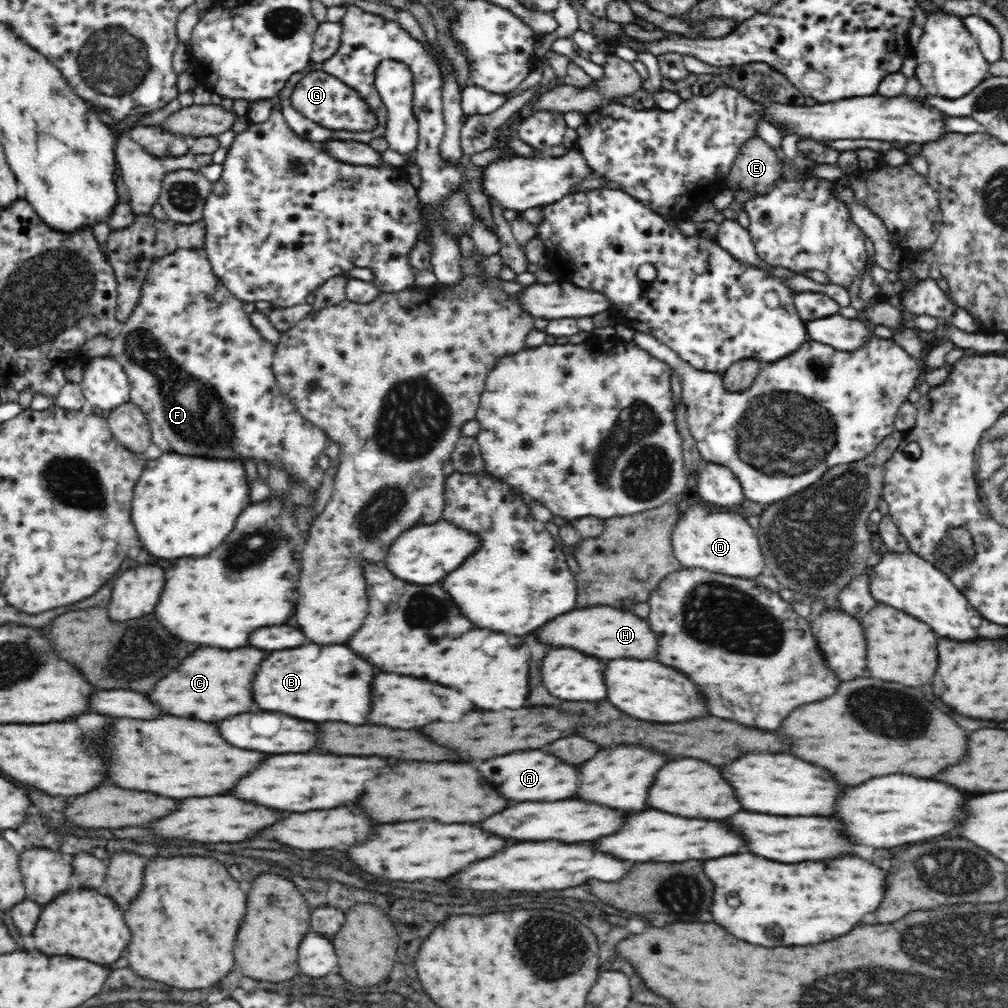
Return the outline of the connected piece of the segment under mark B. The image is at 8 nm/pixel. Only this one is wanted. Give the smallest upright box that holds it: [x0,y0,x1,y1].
[254,644,376,724]

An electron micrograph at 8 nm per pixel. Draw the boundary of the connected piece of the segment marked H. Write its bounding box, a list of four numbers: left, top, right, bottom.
[540,606,656,660]

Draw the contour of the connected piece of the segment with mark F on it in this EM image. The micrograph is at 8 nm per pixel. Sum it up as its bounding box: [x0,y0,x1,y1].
[110,247,327,488]

